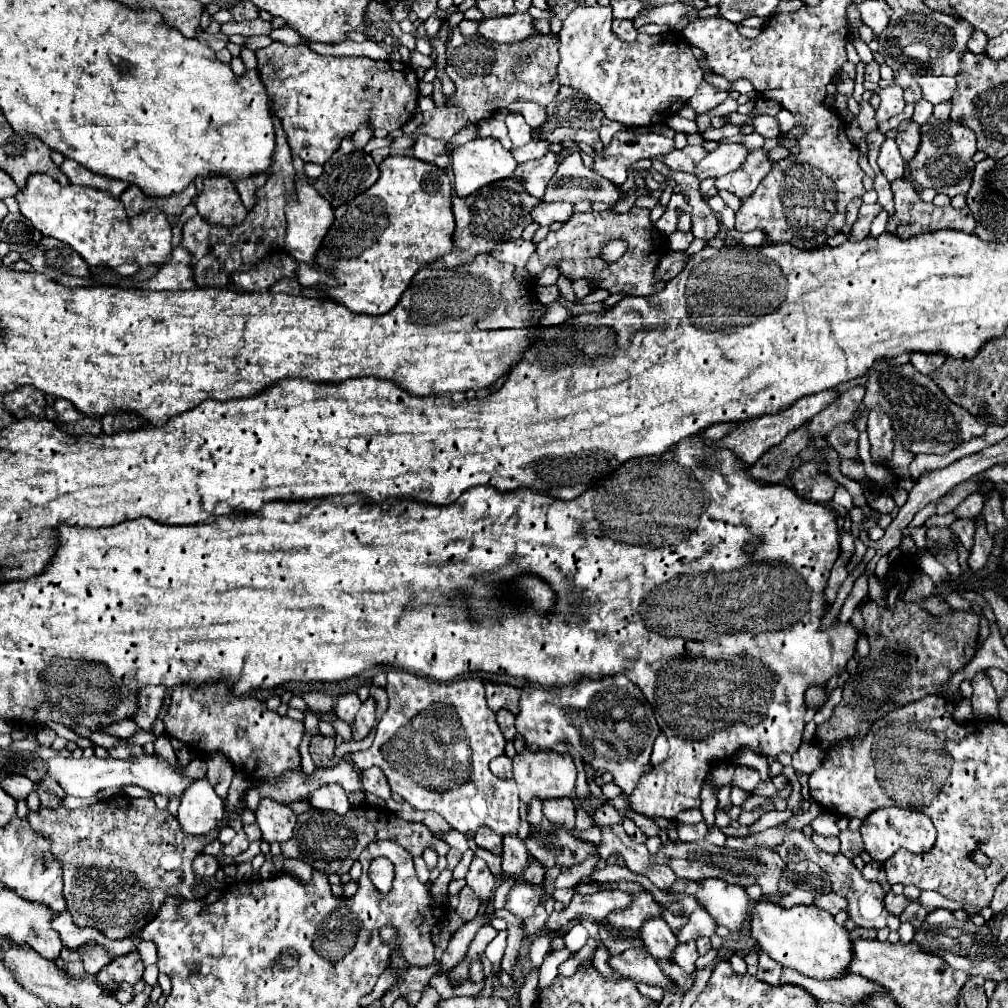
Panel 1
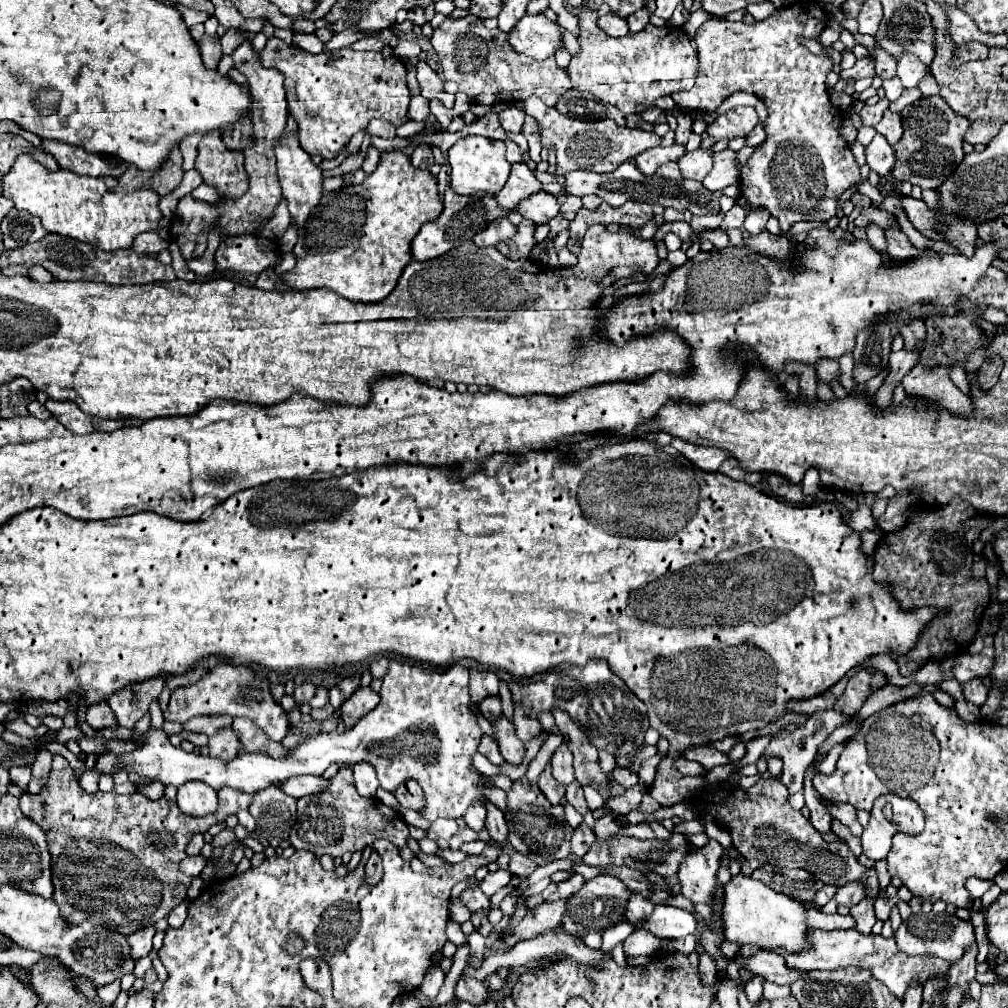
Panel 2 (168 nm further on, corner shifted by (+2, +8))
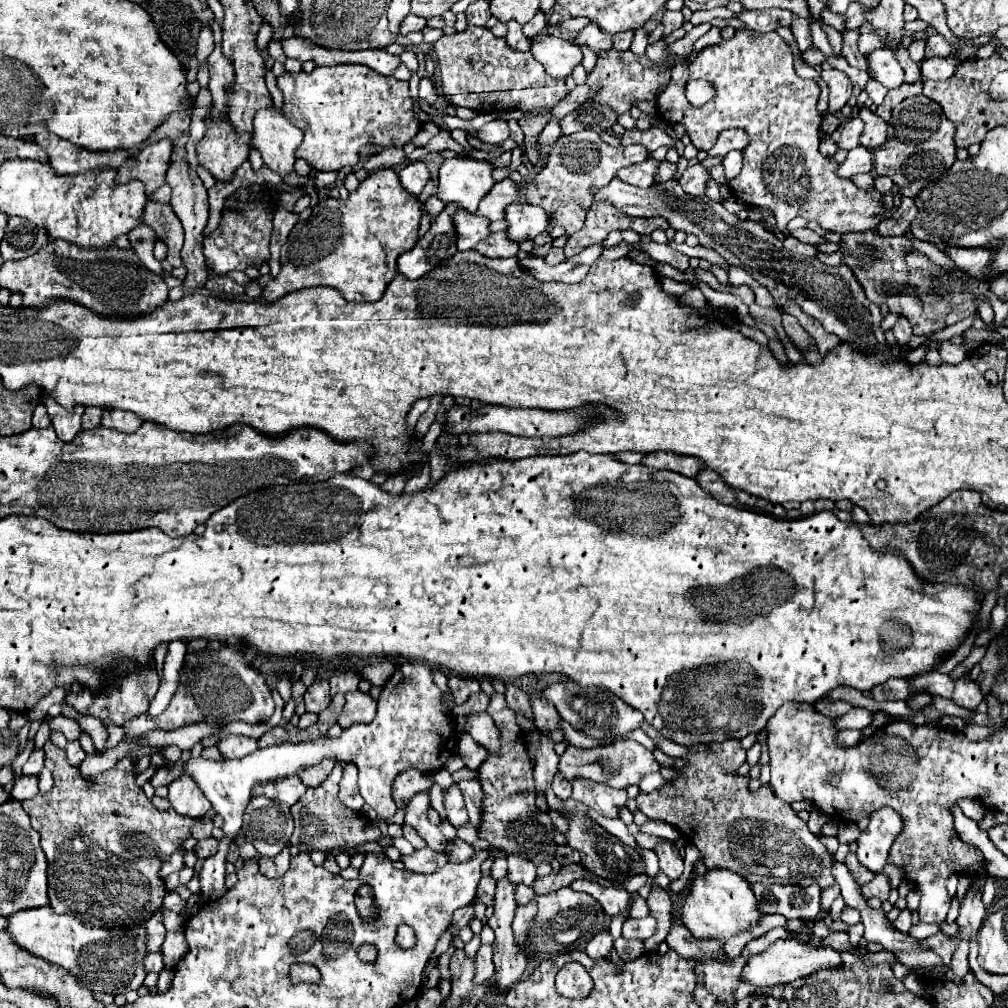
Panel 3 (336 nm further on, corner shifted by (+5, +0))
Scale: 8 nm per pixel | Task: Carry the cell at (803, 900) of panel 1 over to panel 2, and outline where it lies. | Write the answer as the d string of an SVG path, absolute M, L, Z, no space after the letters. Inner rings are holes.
M823 885L821 889L819 889L819 893L815 893L815 899L813 899L813 905L819 909L819 907L823 907L831 897L833 897L833 893L835 893L835 887L831 887L831 885Z

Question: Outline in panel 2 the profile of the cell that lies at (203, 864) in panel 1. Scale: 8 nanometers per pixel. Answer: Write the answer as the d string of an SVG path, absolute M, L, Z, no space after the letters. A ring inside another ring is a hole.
M197 855L197 857L187 857L187 859L183 859L179 869L181 869L185 875L189 875L189 877L197 877L197 875L203 871L205 865L207 865L207 859L205 859L203 855Z

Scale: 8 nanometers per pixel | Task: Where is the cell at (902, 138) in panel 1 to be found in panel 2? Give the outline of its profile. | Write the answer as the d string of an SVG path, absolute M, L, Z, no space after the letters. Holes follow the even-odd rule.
M887 111L883 115L883 119L875 125L877 133L885 135L885 139L891 143L891 145L897 145L899 139L903 137L903 123L901 123L901 115L899 113L891 113Z

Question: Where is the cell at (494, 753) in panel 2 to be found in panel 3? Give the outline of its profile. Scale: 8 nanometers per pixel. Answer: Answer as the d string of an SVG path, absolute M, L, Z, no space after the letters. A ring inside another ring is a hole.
M466 733L458 735L456 753L460 755L460 759L464 761L464 765L468 769L476 769L480 765L480 761L484 761L484 757L488 757L488 751L482 745L478 745L476 741L472 741L472 737L468 737Z

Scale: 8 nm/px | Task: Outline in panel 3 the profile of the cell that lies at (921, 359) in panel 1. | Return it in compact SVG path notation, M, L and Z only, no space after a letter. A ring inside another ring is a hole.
M900 317L900 319L896 321L896 325L892 327L892 333L894 333L894 337L898 339L898 343L900 343L900 345L908 343L908 339L912 337L912 327L910 327L910 321L908 321L906 317Z

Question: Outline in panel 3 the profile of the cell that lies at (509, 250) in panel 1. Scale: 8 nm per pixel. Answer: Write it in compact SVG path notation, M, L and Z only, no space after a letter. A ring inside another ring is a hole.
M456 211L452 215L452 221L456 227L458 251L474 249L478 241L482 241L484 237L490 235L490 229L488 229L490 221L484 221L484 217L480 217L480 215L474 215L468 211Z

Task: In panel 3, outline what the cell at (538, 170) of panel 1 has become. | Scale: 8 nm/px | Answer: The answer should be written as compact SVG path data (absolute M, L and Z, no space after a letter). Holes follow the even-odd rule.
M504 179L496 183L480 201L478 205L478 215L486 217L488 221L498 221L504 219L504 209L510 203L520 201L520 189L512 179Z

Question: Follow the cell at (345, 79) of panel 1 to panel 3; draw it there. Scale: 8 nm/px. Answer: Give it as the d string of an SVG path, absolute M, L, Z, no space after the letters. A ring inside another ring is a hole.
M334 65L334 67L316 67L314 73L286 73L278 79L278 87L283 93L284 115L292 125L304 131L304 139L296 149L296 157L308 161L316 171L336 171L346 165L354 167L360 161L360 151L364 145L374 145L380 149L386 147L404 147L420 131L420 121L414 115L414 103L408 93L408 83L394 77L378 75L376 71L362 65Z

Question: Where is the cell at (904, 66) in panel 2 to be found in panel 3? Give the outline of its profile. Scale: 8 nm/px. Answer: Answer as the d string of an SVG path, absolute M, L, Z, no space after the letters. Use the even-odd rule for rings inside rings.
M888 49L874 51L866 57L868 61L868 75L870 79L886 85L886 87L900 87L904 83L904 71L898 61L888 53Z

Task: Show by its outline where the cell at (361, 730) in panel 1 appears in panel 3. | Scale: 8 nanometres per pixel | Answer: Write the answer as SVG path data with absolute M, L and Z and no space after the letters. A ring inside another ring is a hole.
M354 691L346 693L346 705L338 717L338 725L342 729L348 729L354 723L370 723L376 715L376 701L370 697L370 693Z

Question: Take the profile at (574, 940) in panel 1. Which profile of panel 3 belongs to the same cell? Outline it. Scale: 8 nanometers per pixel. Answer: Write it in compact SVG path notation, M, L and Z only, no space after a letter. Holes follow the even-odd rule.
M628 917L626 923L624 923L624 929L622 929L622 937L624 939L648 939L656 933L656 919L654 917L642 917L642 919L632 919Z

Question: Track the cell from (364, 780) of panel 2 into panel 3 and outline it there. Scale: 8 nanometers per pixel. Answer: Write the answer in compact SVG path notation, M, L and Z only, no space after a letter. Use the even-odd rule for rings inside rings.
M346 763L344 765L344 775L342 775L342 781L340 781L340 791L338 791L338 799L348 807L348 809L354 809L354 811L360 811L362 805L364 805L364 799L360 797L358 793L358 769L356 765L352 763Z

